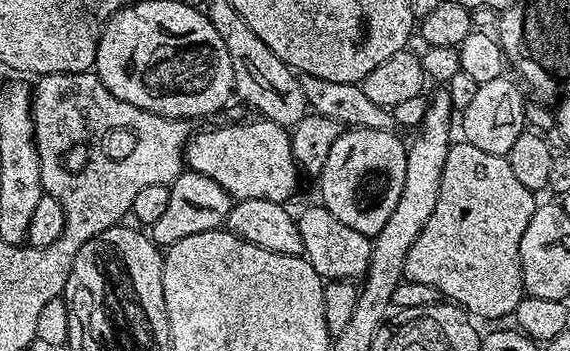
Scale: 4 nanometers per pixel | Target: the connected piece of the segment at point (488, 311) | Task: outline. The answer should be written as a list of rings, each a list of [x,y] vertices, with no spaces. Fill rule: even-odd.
[[[466,141],[453,142],[446,157],[446,169],[442,169],[438,205],[434,205],[434,213],[430,213],[426,229],[418,233],[418,241],[414,241],[414,245],[410,245],[410,253],[406,253],[405,280],[430,285],[445,300],[464,308],[477,320],[511,316],[518,301],[522,301],[526,294],[520,264],[520,242],[537,206],[537,196],[518,181],[505,156],[486,153],[478,149],[478,145],[470,145]]]

